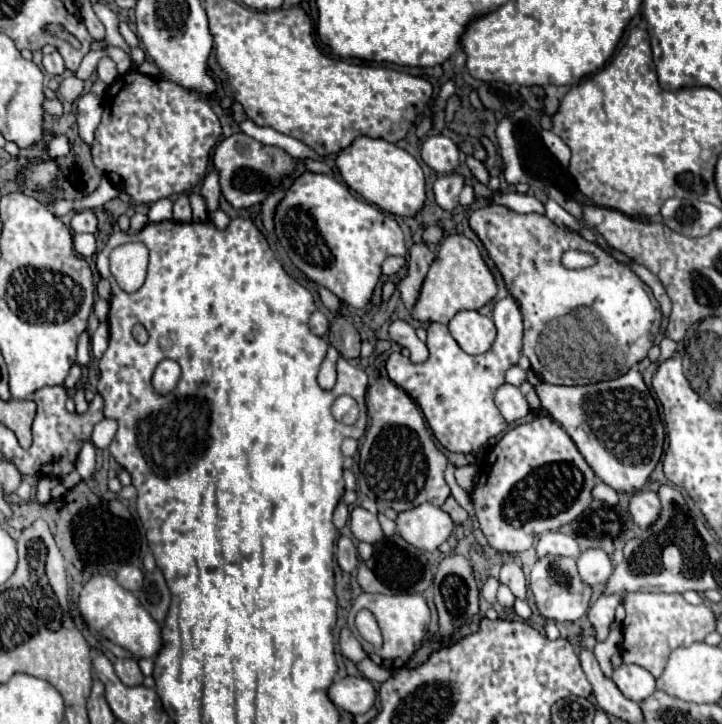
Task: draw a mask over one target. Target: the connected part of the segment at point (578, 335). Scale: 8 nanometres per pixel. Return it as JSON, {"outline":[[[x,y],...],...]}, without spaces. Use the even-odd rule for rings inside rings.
{"outline":[[[494,204],[488,208],[476,210],[470,216],[470,226],[474,228],[478,238],[486,246],[490,258],[494,260],[494,264],[502,272],[506,288],[520,304],[520,310],[524,316],[522,354],[528,356],[532,370],[536,374],[540,374],[540,378],[544,382],[550,382],[550,384],[592,384],[598,380],[612,380],[616,376],[626,374],[634,364],[638,364],[640,360],[647,357],[653,340],[658,334],[663,316],[648,296],[644,282],[626,264],[614,260],[598,244],[584,240],[578,232],[560,228],[552,220],[548,220],[546,216],[540,216],[540,214],[516,214],[514,210],[510,210],[506,206]],[[566,250],[592,252],[598,258],[598,262],[592,268],[566,270],[560,264],[560,258]],[[592,366],[596,368],[598,380],[586,378],[590,374]]]}

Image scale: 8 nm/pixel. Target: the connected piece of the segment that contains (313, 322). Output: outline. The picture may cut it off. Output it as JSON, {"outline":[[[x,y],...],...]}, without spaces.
{"outline":[[[316,310],[312,316],[310,316],[310,330],[316,334],[316,336],[324,336],[328,332],[328,318]]]}

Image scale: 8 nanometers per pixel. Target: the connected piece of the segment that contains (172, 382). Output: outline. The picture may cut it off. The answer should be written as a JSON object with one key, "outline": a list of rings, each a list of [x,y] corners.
{"outline":[[[162,360],[152,376],[152,386],[156,394],[168,394],[176,388],[180,378],[180,366],[174,360]]]}

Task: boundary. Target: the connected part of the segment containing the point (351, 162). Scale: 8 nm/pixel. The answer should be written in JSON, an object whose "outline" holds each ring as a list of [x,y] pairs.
{"outline":[[[356,138],[350,148],[344,148],[338,154],[336,166],[346,184],[370,204],[376,204],[378,208],[394,216],[416,216],[418,212],[422,212],[426,202],[424,172],[416,158],[410,156],[406,150],[398,148],[396,144],[390,144],[380,138]]]}

